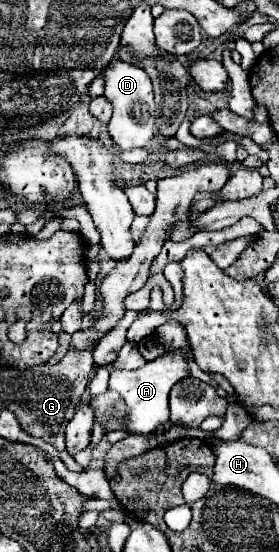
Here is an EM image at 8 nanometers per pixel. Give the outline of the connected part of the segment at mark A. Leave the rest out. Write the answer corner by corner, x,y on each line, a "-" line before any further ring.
184,350
166,352
164,356
146,362
138,370
112,370
110,388
120,392
122,400
130,408
130,416
124,430
132,430
136,434
150,434
154,432
156,426
168,422
168,394
172,386
186,376
190,376
190,368
188,368
188,354

